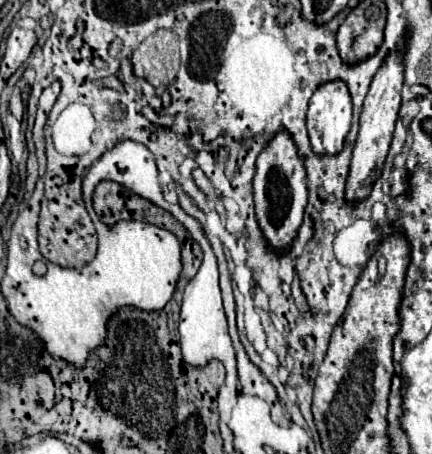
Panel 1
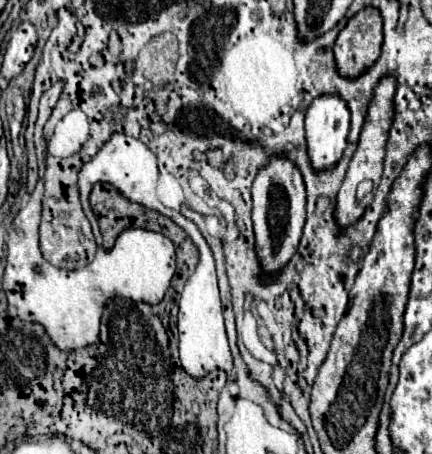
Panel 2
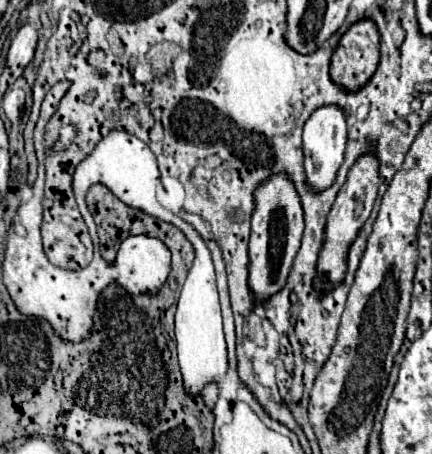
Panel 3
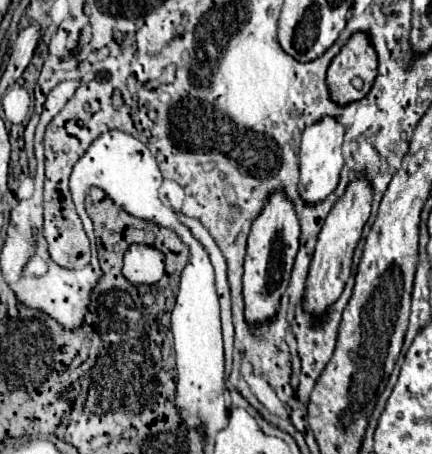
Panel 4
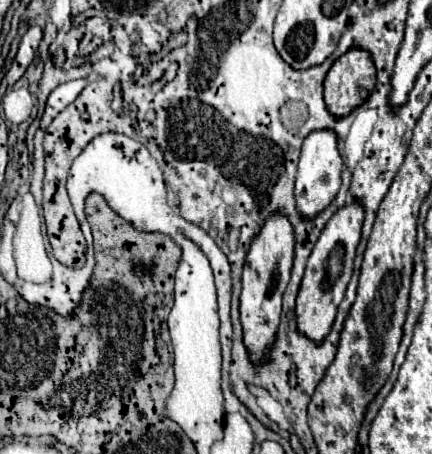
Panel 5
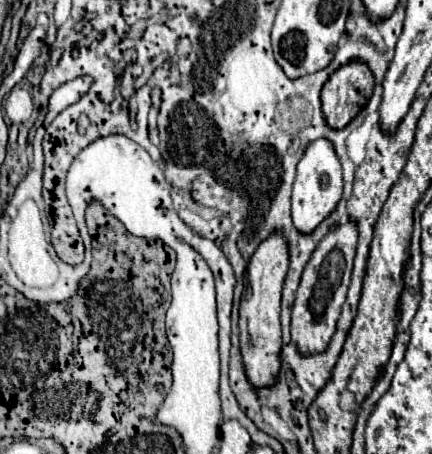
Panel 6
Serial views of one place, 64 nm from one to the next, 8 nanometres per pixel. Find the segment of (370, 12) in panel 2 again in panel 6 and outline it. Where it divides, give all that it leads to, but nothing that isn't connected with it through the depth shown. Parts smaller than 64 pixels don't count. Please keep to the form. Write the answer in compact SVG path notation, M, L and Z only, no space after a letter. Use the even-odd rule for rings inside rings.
M350 60L340 66L322 88L322 112L332 128L346 126L368 104L374 90L372 70L360 62Z

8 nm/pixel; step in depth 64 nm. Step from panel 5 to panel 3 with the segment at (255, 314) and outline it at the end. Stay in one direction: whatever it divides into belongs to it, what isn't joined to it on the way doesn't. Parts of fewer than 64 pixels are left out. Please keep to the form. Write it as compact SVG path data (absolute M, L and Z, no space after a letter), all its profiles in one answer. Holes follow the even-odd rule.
M284 172L268 176L254 192L254 212L252 212L252 234L250 234L250 274L248 282L256 298L268 298L270 294L286 286L286 278L292 260L300 248L300 238L304 230L304 210L300 204L300 194L296 186Z

